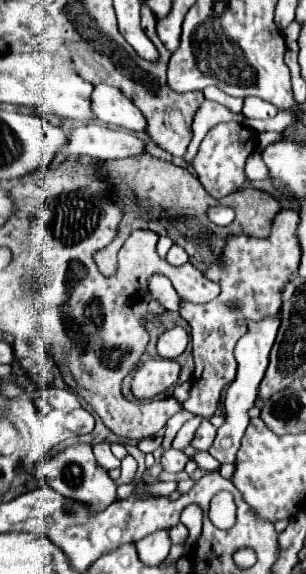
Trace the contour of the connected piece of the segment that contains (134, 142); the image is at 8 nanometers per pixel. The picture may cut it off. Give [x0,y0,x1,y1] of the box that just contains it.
[69,122,145,160]

